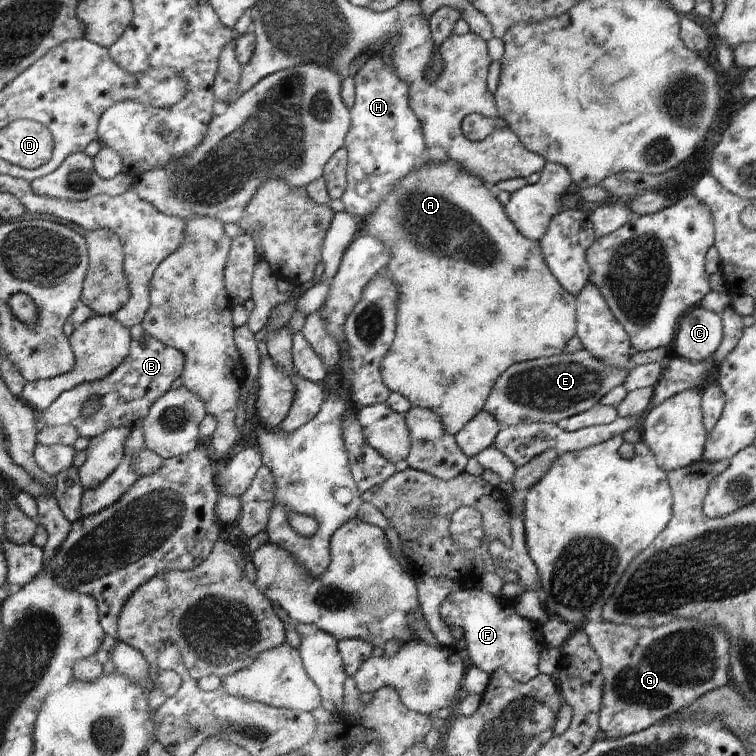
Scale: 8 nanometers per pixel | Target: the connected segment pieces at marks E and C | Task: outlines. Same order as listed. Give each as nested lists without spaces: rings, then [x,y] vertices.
[[[584,348],[580,352],[564,352],[551,357],[542,357],[530,362],[522,362],[522,364],[514,364],[514,366],[510,366],[506,372],[499,376],[490,391],[489,397],[486,399],[483,410],[497,420],[501,430],[504,427],[520,425],[522,422],[526,424],[557,423],[562,419],[587,411],[595,404],[600,403],[600,399],[606,396],[612,388],[623,384],[631,367],[633,365],[629,365],[628,369],[609,367],[607,364],[594,358]]]
[[[700,306],[692,307],[678,319],[671,353],[689,361],[706,360],[723,337],[721,315]]]

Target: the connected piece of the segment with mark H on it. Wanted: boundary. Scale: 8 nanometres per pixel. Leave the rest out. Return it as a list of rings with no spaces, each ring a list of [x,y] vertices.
[[[374,52],[353,76],[355,84],[355,103],[350,109],[351,125],[345,138],[347,150],[347,187],[342,195],[345,210],[353,217],[366,220],[377,204],[388,194],[393,184],[412,169],[427,163],[426,143],[418,117],[409,105],[409,88],[397,74],[393,60],[385,60],[382,52]]]

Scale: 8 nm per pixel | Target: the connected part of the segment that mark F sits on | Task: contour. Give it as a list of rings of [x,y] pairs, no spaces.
[[[471,585],[450,592],[440,604],[439,613],[447,625],[460,626],[464,630],[463,638],[474,665],[488,674],[500,667],[508,669],[516,682],[527,683],[540,674],[538,663],[547,642],[542,625],[520,617],[512,603],[512,600],[495,597]]]

